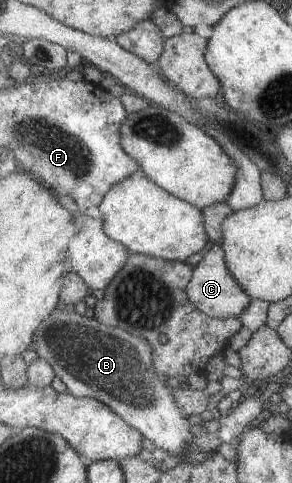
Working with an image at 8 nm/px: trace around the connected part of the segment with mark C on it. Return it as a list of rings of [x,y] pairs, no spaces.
[[[213,245],[194,269],[193,278],[188,285],[189,298],[204,314],[225,320],[229,317],[241,316],[242,312],[253,303],[254,299],[246,293],[245,289],[241,289],[239,281],[230,271],[222,245]]]

